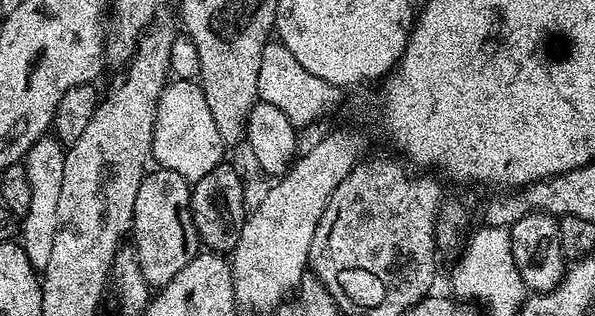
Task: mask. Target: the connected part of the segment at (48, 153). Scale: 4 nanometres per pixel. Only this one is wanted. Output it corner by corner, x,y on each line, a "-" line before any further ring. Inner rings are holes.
51,135
41,136
34,146
30,146
22,163
30,178
30,210
22,217
19,243
24,249
30,266
43,270
50,262
50,250
54,247
54,234
58,234
58,197
62,191
62,166
64,165
65,145

